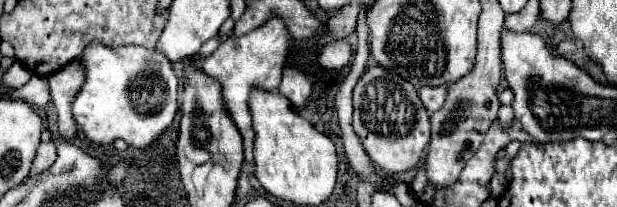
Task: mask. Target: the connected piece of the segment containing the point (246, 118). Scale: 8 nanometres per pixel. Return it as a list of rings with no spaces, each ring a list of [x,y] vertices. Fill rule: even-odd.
[[[272,18],[268,24],[256,28],[240,38],[230,36],[200,64],[200,70],[206,76],[220,82],[224,108],[244,140],[246,162],[254,162],[254,154],[252,154],[254,152],[254,128],[252,128],[252,114],[248,112],[250,92],[252,92],[252,88],[272,92],[280,86],[280,76],[282,76],[282,68],[284,68],[284,62],[288,56],[288,46],[290,46],[290,36],[288,36],[288,30],[284,28],[284,22]]]

